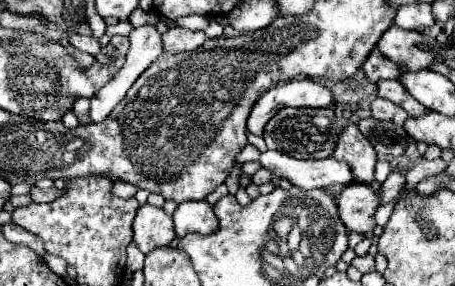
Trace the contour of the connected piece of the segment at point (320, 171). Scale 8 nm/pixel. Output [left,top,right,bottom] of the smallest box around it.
[261,150,355,188]

